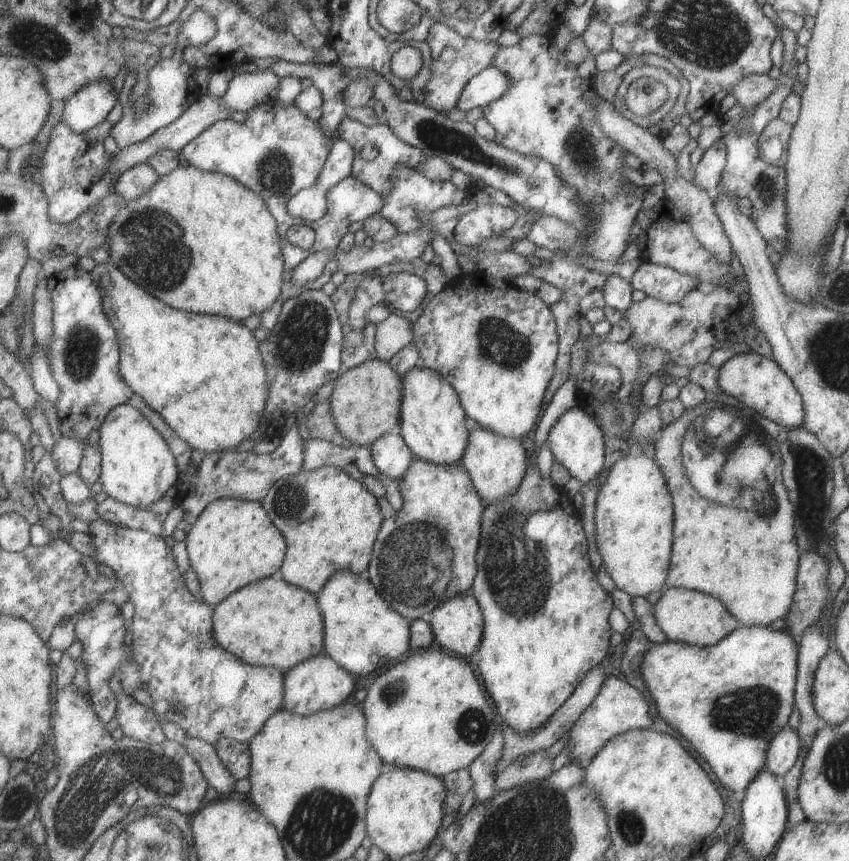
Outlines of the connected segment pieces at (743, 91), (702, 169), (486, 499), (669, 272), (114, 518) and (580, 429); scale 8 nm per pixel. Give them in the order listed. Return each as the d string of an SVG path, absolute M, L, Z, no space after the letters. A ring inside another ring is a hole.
M768 73L753 74L744 77L733 90L733 94L737 102L740 103L746 110L754 109L761 102L764 102L779 85L778 79L772 79Z
M719 139L704 151L700 162L696 165L693 183L713 193L715 186L718 186L726 161L727 148L724 140Z
M470 418L467 424L470 429L468 444L462 457L462 466L471 476L473 487L478 491L484 505L509 497L527 473L528 456L522 440L497 435Z
M642 260L632 276L631 285L634 290L645 292L648 297L677 303L699 285L699 280L696 275L681 273L664 264Z
M108 497L96 506L96 512L100 519L122 525L131 529L147 530L156 536L162 534L162 523L164 516L153 513L152 511L143 511L128 506L115 498Z
M578 405L569 408L551 426L547 443L556 461L560 461L579 483L587 485L600 476L605 466L605 434L600 428L593 415L586 414L586 411Z

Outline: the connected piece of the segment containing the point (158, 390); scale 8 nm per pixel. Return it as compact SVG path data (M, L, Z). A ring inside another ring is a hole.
M102 263L96 265L91 272L93 281L99 288L103 309L105 310L108 320L117 332L119 340L119 373L122 378L128 383L128 386L133 390L135 396L140 396L143 402L152 407L153 411L158 412L160 416L169 424L174 432L181 439L184 439L190 447L202 452L222 452L223 450L234 450L235 446L250 437L259 425L266 399L268 398L267 374L265 371L262 356L258 352L258 340L254 338L254 334L238 324L236 320L228 320L224 316L208 316L208 314L190 314L190 312L182 312L182 310L174 310L168 308L168 304L156 300L150 292L146 292L145 288L140 288L141 285L136 284L132 279L129 279L114 263Z

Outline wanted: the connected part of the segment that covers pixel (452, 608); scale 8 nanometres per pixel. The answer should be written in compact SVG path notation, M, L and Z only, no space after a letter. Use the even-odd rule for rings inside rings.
M470 592L445 600L432 611L429 623L435 642L454 655L466 658L480 646L484 617L476 597Z

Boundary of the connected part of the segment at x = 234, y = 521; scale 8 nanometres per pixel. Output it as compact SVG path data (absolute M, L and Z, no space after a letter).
M221 498L208 504L197 517L196 524L193 524L191 530L187 532L185 543L191 568L199 578L202 599L213 607L235 590L251 582L272 576L276 570L281 568L287 551L284 535L269 519L261 502L229 498Z

